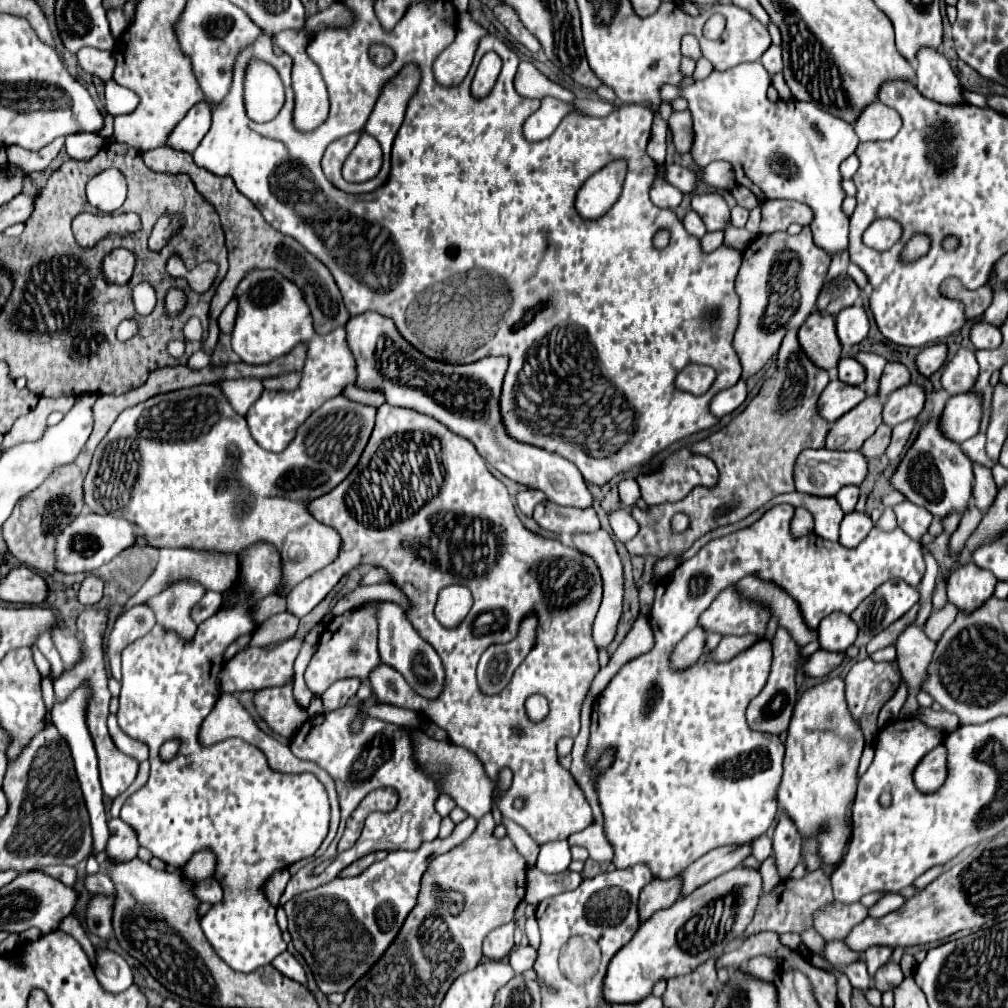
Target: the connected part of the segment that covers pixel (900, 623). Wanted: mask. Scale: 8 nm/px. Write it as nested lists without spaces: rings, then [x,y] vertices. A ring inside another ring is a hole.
[[[918,602],[916,606],[912,606],[912,610],[906,612],[900,620],[896,620],[890,628],[886,628],[886,630],[880,632],[878,636],[874,636],[874,638],[868,642],[868,654],[876,652],[876,650],[880,650],[880,648],[892,646],[892,644],[898,640],[898,636],[900,636],[900,634],[902,634],[902,632],[916,620],[918,612],[920,612],[920,602]]]

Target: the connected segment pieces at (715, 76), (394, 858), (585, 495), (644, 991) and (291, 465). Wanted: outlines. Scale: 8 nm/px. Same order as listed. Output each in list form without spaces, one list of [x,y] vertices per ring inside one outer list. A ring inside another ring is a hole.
[[[746,62],[724,72],[714,70],[706,80],[692,82],[684,90],[678,90],[672,84],[664,84],[660,96],[664,102],[672,102],[678,96],[688,100],[688,110],[692,112],[694,120],[692,158],[698,166],[708,166],[714,160],[726,160],[734,166],[736,182],[750,188],[760,202],[770,198],[788,198],[808,204],[814,210],[814,222],[810,224],[814,242],[830,254],[840,252],[848,248],[848,216],[840,208],[844,192],[840,188],[842,176],[838,172],[838,166],[844,158],[854,154],[858,146],[858,136],[854,136],[852,124],[838,116],[832,116],[830,112],[820,110],[810,102],[770,102],[766,98],[768,86],[770,74],[766,72],[766,68],[762,68],[760,62]]]
[[[466,818],[456,826],[450,838],[432,840],[414,852],[388,852],[382,862],[374,862],[354,878],[336,878],[286,904],[288,932],[296,952],[304,958],[314,974],[316,986],[324,992],[346,992],[390,946],[402,920],[416,904],[420,878],[432,860],[452,846],[460,844],[476,828],[474,818]]]
[[[366,312],[350,318],[346,324],[346,342],[356,360],[358,388],[382,392],[390,406],[410,408],[432,416],[458,436],[468,438],[492,468],[518,484],[542,490],[550,502],[574,508],[592,506],[592,494],[588,492],[586,482],[574,464],[558,454],[550,454],[528,444],[518,444],[506,436],[498,412],[506,358],[492,356],[464,366],[434,362],[420,356],[416,348],[410,348],[410,344],[396,332],[392,320],[378,312]]]
[[[734,868],[702,884],[690,896],[682,896],[674,906],[656,912],[644,920],[630,944],[618,950],[604,980],[604,996],[612,1004],[634,1004],[650,996],[658,980],[670,980],[694,972],[710,958],[720,958],[726,948],[734,946],[746,924],[752,922],[762,892],[760,870]]]
[[[200,384],[200,386],[192,386],[192,388],[182,388],[182,390],[158,394],[158,396],[148,398],[146,402],[140,402],[140,404],[136,404],[132,408],[126,408],[116,418],[116,422],[112,424],[112,428],[108,430],[108,434],[104,436],[104,440],[98,444],[98,448],[94,452],[94,458],[92,458],[92,466],[90,466],[88,476],[84,480],[86,506],[92,512],[98,512],[98,514],[114,514],[118,518],[126,518],[126,520],[134,522],[144,532],[146,540],[152,546],[158,546],[158,548],[162,548],[162,546],[186,546],[186,548],[196,548],[196,550],[216,550],[216,552],[234,552],[234,554],[238,554],[242,548],[246,548],[246,546],[250,546],[254,542],[260,542],[260,540],[276,544],[276,548],[282,554],[282,572],[284,572],[284,582],[282,582],[280,594],[286,596],[298,582],[302,582],[304,578],[312,576],[314,572],[322,570],[324,566],[328,566],[330,562],[334,562],[338,558],[338,550],[342,546],[340,534],[334,528],[320,524],[308,512],[308,504],[314,498],[318,498],[322,494],[328,494],[332,488],[336,488],[350,474],[350,470],[356,466],[356,462],[358,462],[358,458],[360,458],[360,454],[362,454],[368,438],[370,438],[370,432],[374,428],[374,414],[376,414],[376,408],[372,408],[372,406],[364,406],[364,404],[356,404],[356,402],[344,400],[344,396],[334,396],[334,398],[326,400],[322,404],[322,408],[314,410],[304,420],[304,424],[298,426],[296,436],[286,446],[286,450],[276,454],[276,452],[262,450],[256,444],[256,440],[252,438],[252,434],[248,430],[246,418],[240,416],[238,412],[234,412],[232,404],[228,402],[228,398],[224,396],[224,392],[222,392],[222,388],[218,384]],[[122,478],[126,482],[126,488],[130,490],[130,496],[122,496]]]

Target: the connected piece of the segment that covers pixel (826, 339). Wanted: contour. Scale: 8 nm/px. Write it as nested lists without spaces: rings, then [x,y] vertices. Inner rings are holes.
[[[820,310],[812,312],[808,320],[798,330],[798,340],[804,352],[814,364],[824,370],[836,368],[842,356],[842,344],[838,342],[834,316],[822,314]]]

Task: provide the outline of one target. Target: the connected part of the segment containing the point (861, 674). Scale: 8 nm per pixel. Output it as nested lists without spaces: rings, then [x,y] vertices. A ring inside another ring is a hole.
[[[870,658],[856,662],[848,676],[846,676],[846,700],[850,706],[850,712],[854,718],[858,718],[860,728],[866,736],[866,744],[872,744],[876,732],[878,732],[878,712],[882,710],[882,706],[892,698],[892,694],[896,692],[896,688],[900,686],[900,670],[898,670],[898,662],[872,662]]]

